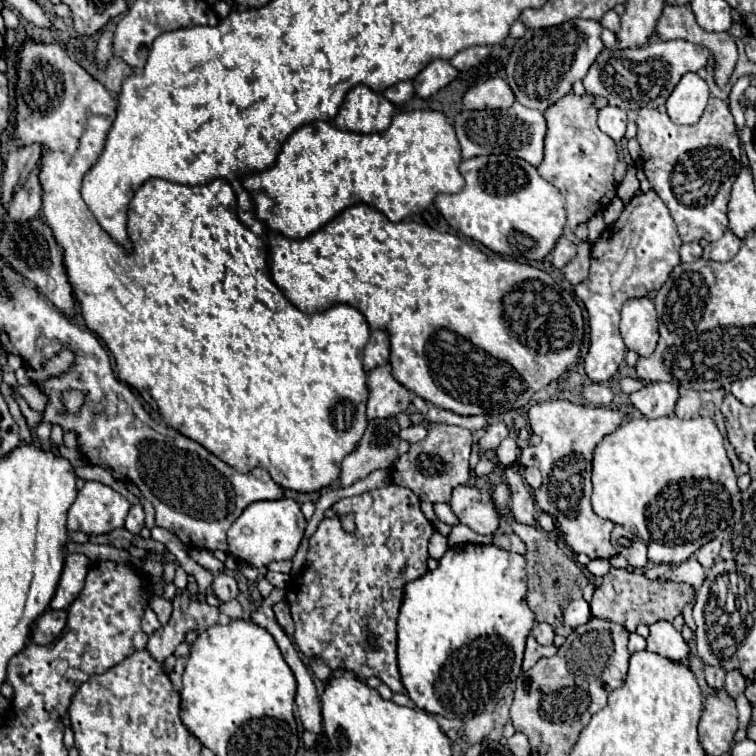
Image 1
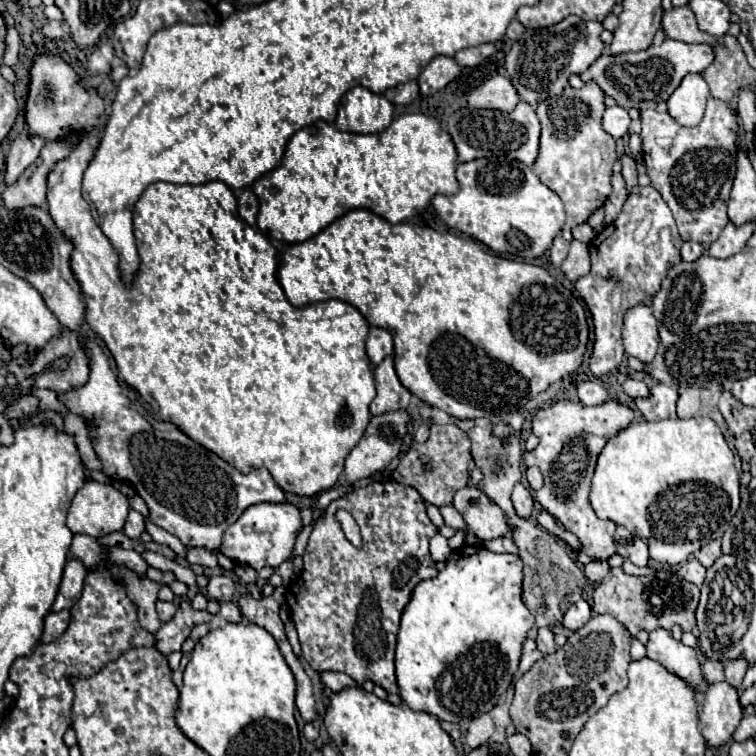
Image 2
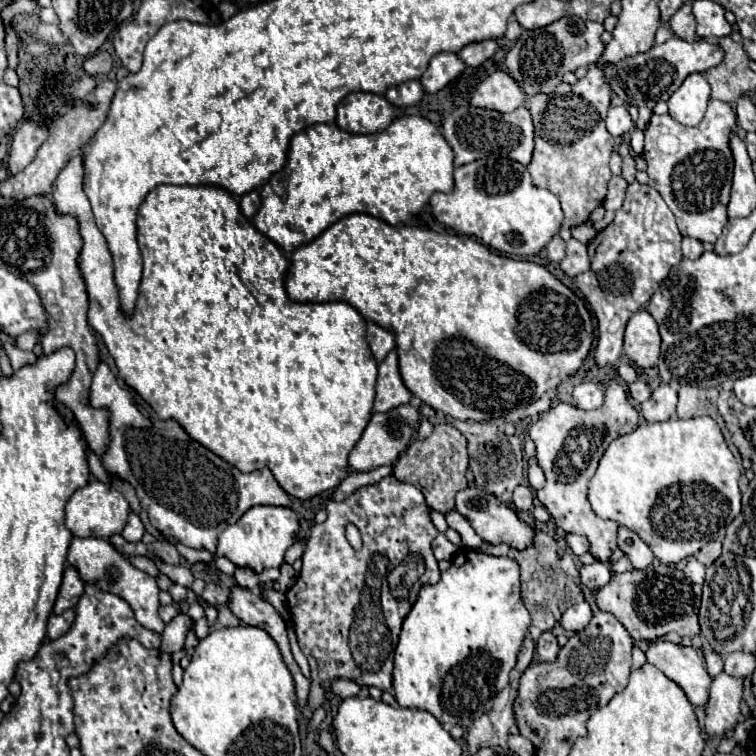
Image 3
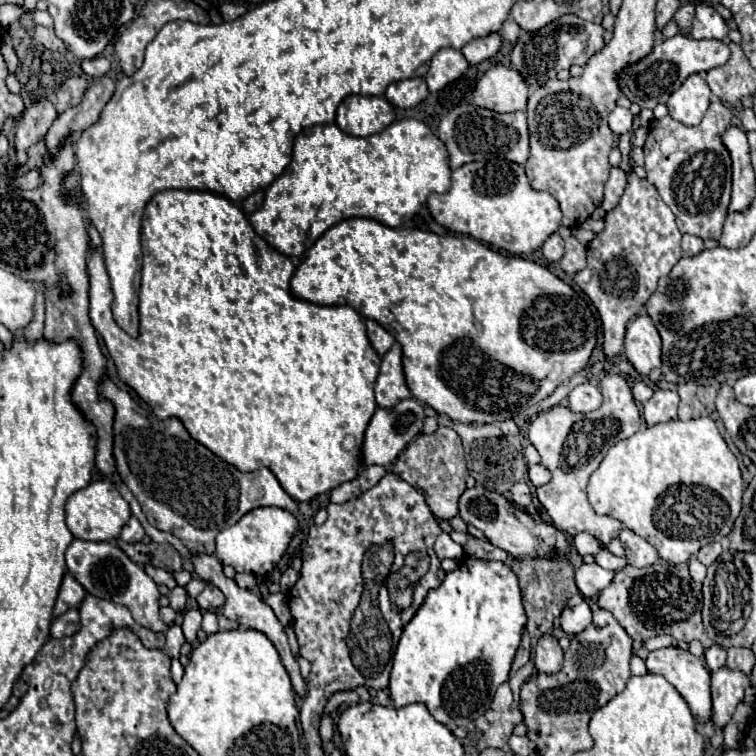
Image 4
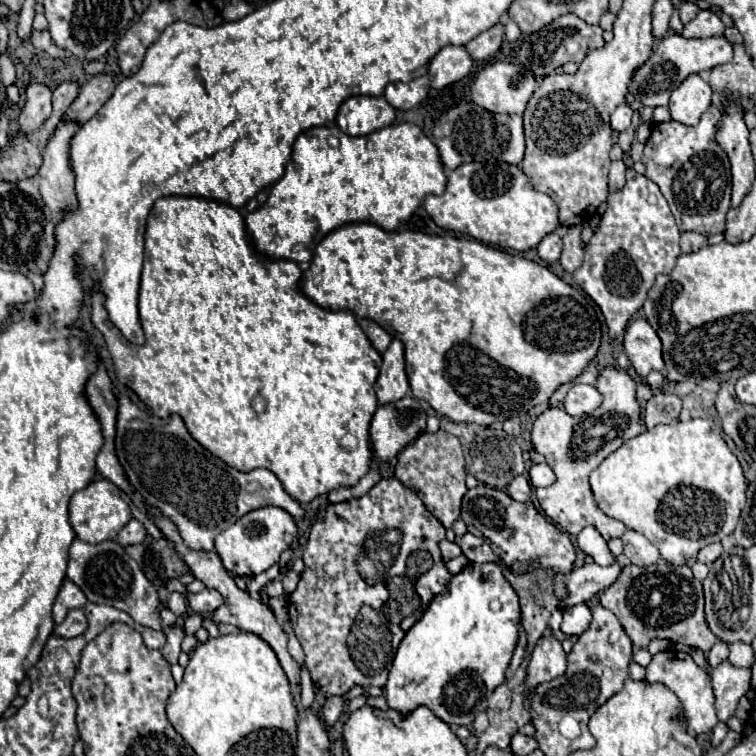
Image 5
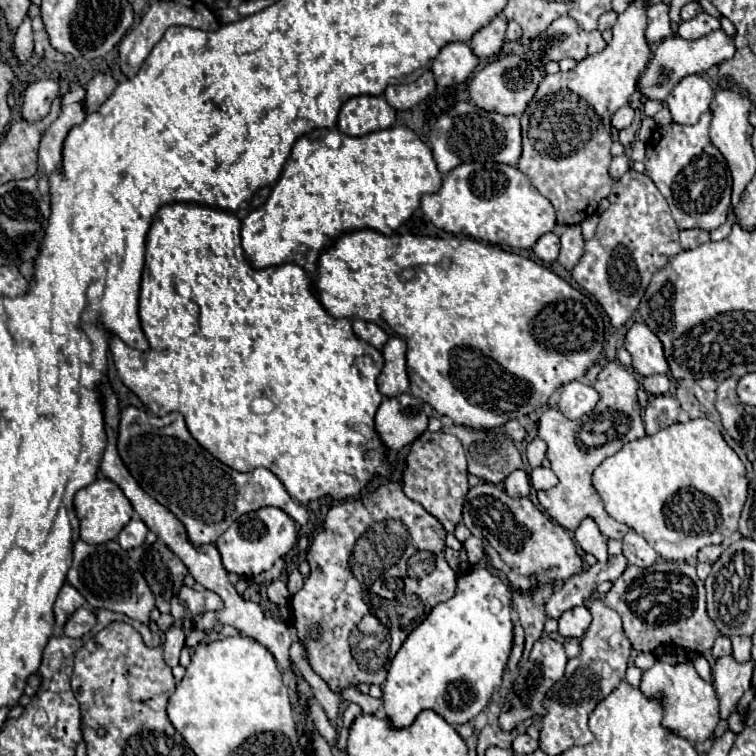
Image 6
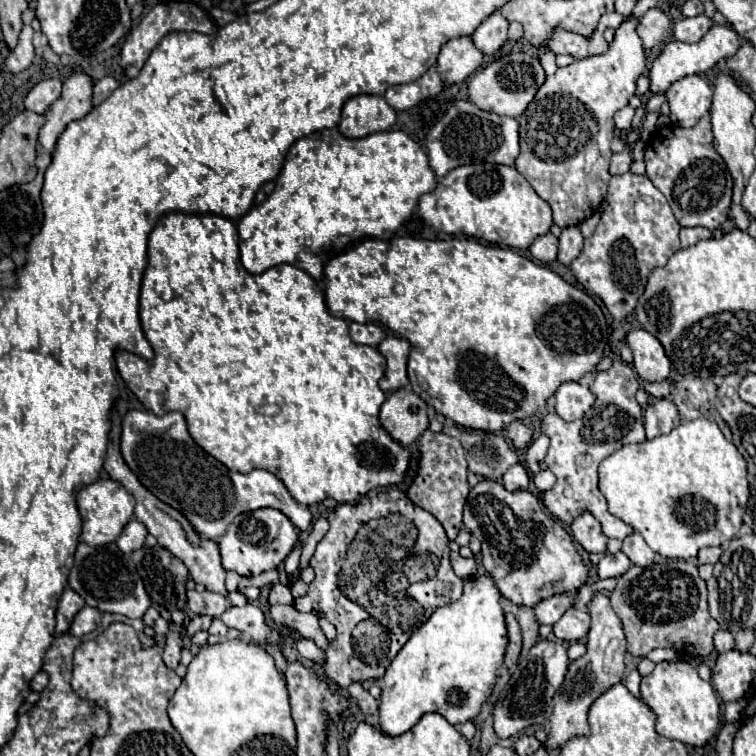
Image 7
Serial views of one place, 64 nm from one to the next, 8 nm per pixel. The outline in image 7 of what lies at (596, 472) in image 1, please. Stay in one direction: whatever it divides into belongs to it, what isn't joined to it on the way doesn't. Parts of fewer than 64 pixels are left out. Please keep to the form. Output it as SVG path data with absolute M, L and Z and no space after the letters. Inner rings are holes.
M712 420L682 422L670 434L658 436L656 440L646 440L644 444L626 444L620 450L616 450L614 454L610 454L608 458L604 458L600 462L598 472L600 472L600 488L602 488L602 492L604 492L606 500L608 500L608 510L616 518L620 518L626 524L630 524L636 532L640 532L642 538L646 540L646 544L654 552L658 552L660 556L664 556L664 558L684 558L684 560L696 558L696 554L698 554L700 548L706 548L706 546L722 546L724 542L732 540L738 534L738 530L740 530L742 516L746 512L746 504L748 504L748 496L750 496L750 488L748 488L748 480L746 480L746 474L748 472L746 472L746 460L744 460L744 456L738 452L738 448L730 440L726 440L726 436L720 430L720 426L716 422L712 422Z

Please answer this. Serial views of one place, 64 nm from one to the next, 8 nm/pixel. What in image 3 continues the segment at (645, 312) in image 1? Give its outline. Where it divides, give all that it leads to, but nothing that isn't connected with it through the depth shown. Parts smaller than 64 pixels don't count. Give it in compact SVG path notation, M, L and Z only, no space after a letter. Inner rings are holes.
M636 312L626 326L624 354L638 368L654 368L660 356L660 334L656 320L646 312Z

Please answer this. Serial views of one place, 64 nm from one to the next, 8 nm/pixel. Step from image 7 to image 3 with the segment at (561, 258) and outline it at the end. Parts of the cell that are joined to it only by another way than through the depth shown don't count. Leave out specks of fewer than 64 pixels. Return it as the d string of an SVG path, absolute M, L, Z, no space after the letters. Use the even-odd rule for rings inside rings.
M570 238L566 242L566 258L560 262L560 268L570 276L570 278L576 278L578 274L586 272L590 268L590 262L588 262L588 254L586 254L586 246L580 244L578 240Z

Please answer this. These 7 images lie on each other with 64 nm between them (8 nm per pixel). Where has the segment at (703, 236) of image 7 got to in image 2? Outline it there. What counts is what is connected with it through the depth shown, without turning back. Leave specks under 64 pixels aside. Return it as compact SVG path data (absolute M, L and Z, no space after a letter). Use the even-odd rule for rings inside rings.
M684 242L682 244L682 260L686 260L686 262L694 262L694 260L698 260L700 256L704 254L704 248L698 244L698 242Z

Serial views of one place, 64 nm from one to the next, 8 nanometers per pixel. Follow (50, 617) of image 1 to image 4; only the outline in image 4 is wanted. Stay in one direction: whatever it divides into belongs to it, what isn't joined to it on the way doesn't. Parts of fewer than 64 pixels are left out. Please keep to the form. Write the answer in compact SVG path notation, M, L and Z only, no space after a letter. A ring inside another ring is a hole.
M70 608L64 616L52 620L50 636L52 638L64 638L64 636L74 636L80 630L80 614L76 608Z

